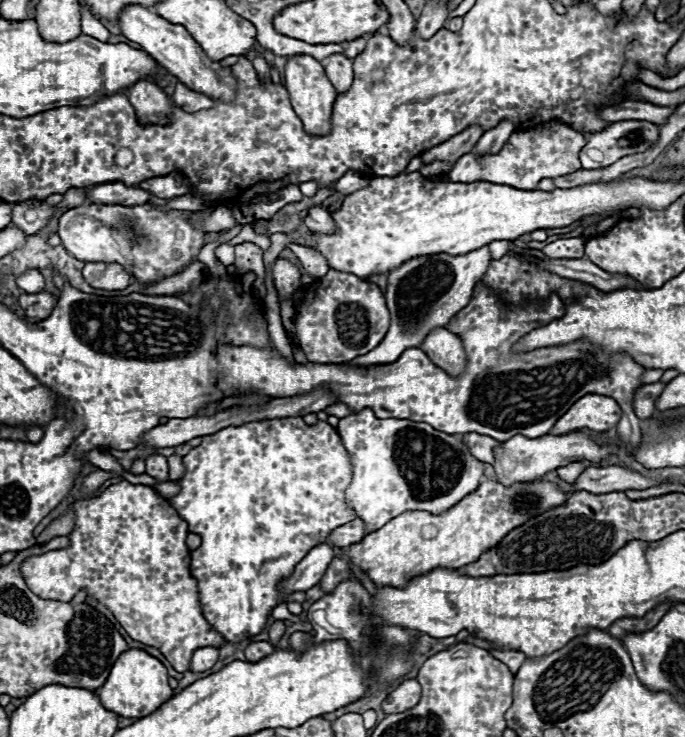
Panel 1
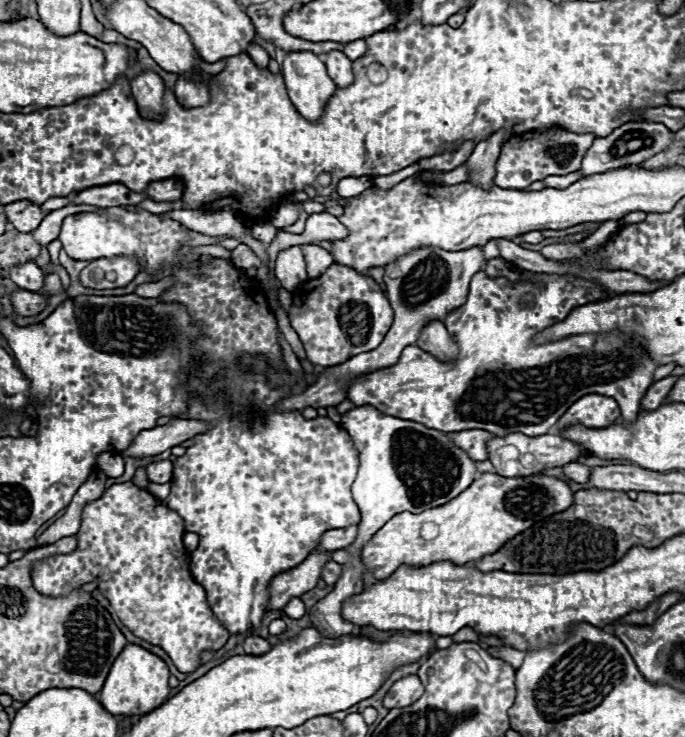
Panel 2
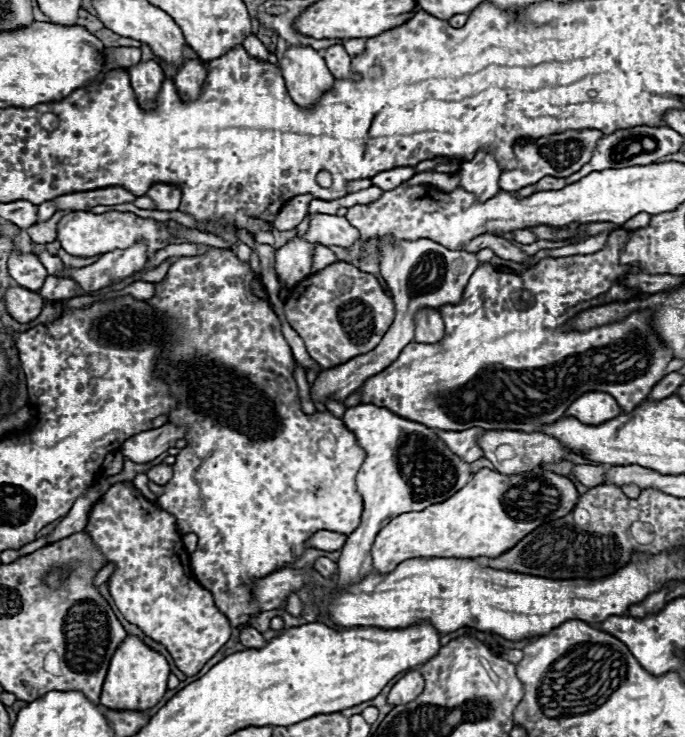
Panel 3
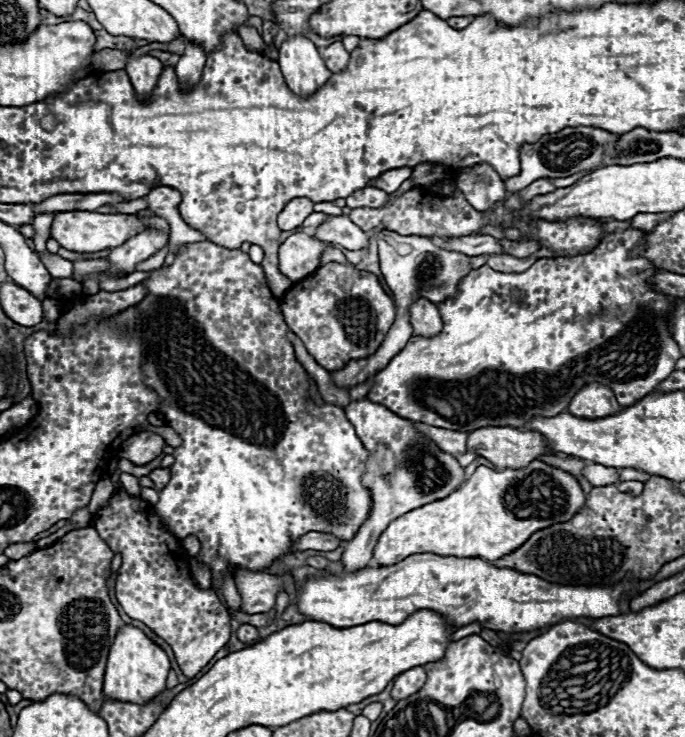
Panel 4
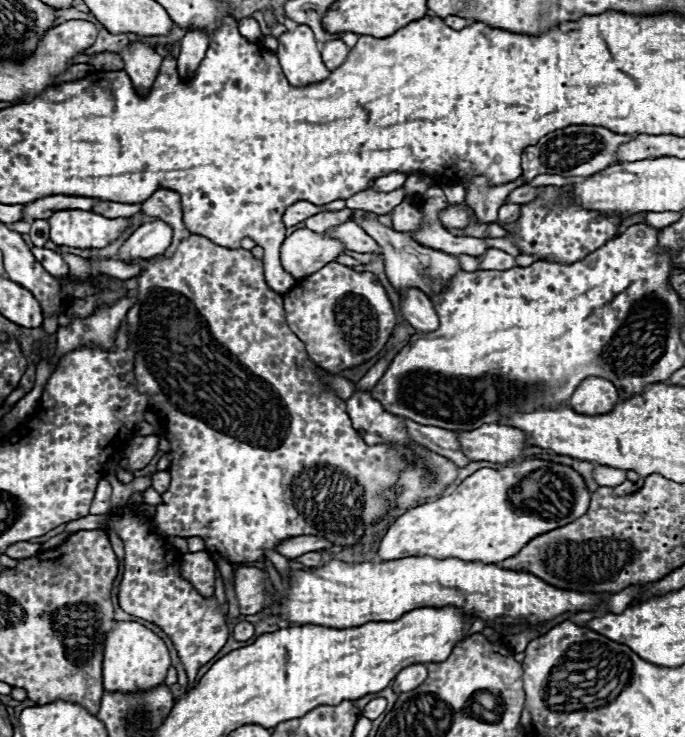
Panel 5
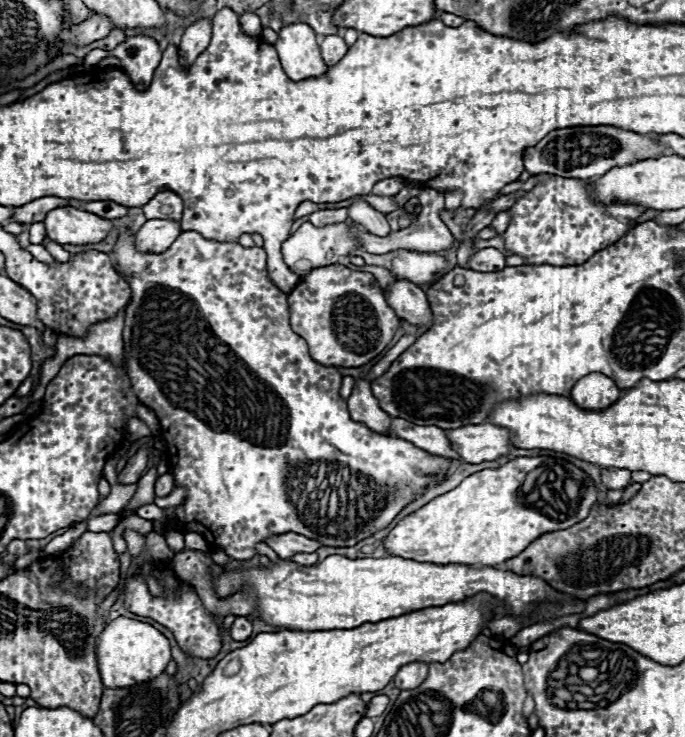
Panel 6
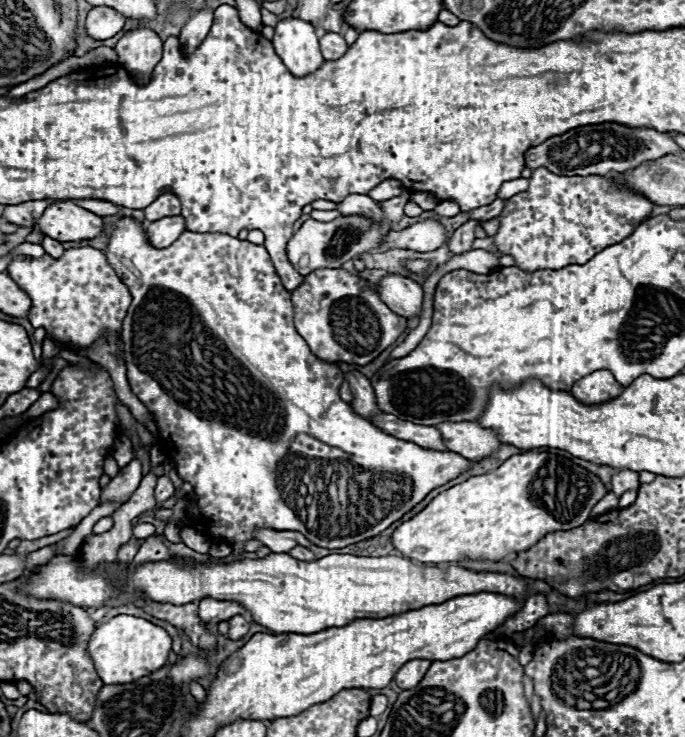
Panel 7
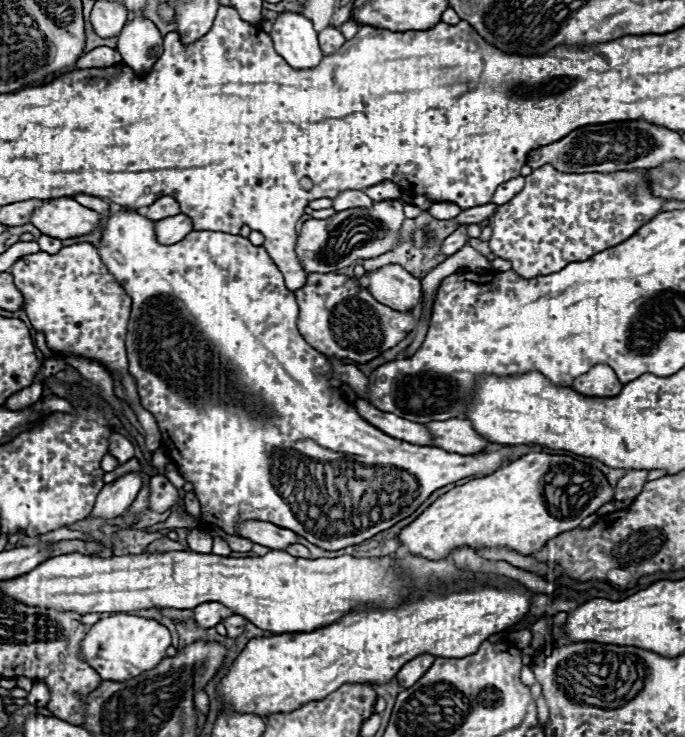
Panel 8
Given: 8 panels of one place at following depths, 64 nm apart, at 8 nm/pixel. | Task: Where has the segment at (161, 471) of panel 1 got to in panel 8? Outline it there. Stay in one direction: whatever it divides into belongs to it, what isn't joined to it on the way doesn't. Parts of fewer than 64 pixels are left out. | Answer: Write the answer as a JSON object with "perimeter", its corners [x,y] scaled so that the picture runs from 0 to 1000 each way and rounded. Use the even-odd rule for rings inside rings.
{"perimeter":[[[222,646],[219,654],[219,692],[242,695],[260,681],[257,662],[239,646]]]}

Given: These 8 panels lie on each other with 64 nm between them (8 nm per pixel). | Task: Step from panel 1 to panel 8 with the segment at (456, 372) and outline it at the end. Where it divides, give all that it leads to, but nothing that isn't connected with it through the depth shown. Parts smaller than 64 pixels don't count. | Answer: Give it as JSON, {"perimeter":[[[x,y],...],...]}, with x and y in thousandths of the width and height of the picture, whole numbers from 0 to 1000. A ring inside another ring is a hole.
{"perimeter":[[[566,358],[537,372],[531,377],[531,385],[543,402],[549,402],[549,407],[581,423],[607,418],[616,404],[613,380],[578,358]]]}

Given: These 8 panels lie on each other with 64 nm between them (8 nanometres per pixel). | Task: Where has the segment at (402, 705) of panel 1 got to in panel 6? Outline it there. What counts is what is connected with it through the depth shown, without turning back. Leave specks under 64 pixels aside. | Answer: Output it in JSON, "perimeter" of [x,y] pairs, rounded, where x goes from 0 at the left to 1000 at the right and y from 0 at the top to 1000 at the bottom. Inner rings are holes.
{"perimeter":[[[601,898],[581,909],[581,915],[575,917],[575,931],[584,936],[601,936],[610,934],[622,923],[622,917],[625,917],[625,901]]]}

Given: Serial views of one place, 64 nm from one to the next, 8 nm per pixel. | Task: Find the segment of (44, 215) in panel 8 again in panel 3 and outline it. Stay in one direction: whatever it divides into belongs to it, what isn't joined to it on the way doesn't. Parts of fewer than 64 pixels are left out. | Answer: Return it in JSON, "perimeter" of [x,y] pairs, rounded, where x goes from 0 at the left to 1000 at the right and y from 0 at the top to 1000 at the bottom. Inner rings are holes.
{"perimeter":[[[161,285],[152,290],[134,290],[134,288],[102,288],[96,290],[88,304],[85,304],[85,328],[91,336],[114,350],[131,350],[131,347],[146,347],[164,339],[181,339],[196,334],[199,328],[210,328],[216,336],[216,350],[222,350],[231,339],[242,336],[245,331],[254,331],[260,318],[257,318],[257,301],[242,301],[234,304],[225,296],[204,296],[190,288],[172,288]]]}

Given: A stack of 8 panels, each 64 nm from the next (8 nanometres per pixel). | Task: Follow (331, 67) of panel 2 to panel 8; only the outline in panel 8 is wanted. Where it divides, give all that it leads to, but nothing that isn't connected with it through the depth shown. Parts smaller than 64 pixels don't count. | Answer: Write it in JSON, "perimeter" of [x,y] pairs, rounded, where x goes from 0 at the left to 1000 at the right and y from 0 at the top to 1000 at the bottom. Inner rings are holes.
{"perimeter":[[[479,35],[476,41],[467,43],[467,65],[470,65],[470,71],[473,71],[476,76],[491,73],[491,71],[499,65],[502,57],[505,57],[505,52],[499,49],[499,43],[496,43],[493,38]]]}

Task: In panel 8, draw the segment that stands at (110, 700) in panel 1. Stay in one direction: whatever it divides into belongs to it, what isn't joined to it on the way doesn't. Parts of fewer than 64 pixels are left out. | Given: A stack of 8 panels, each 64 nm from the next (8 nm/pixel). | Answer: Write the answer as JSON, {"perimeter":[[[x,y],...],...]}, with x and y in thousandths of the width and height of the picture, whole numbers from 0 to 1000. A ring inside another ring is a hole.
{"perimeter":[[[172,830],[166,836],[143,841],[128,852],[120,885],[128,901],[134,901],[134,906],[146,915],[149,923],[181,925],[204,917],[213,909],[228,906],[242,890],[245,877],[248,877],[248,858],[242,849],[231,847],[228,841]]]}

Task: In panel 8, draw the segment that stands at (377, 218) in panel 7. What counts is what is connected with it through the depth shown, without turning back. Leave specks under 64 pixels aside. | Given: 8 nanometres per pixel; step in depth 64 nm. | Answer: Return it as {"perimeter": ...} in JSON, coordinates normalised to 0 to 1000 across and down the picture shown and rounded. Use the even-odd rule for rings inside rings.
{"perimeter":[[[508,258],[508,261],[499,261],[491,271],[485,271],[485,277],[491,288],[499,288],[502,282],[540,282],[543,271],[531,261]]]}

